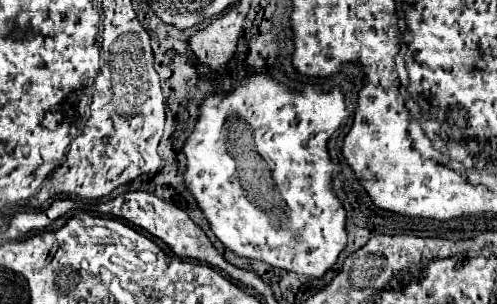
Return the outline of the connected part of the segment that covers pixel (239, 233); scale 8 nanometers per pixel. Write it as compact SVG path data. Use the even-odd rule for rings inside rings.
M250 72L250 76L246 76L246 84L240 84L236 88L232 88L230 92L210 92L202 98L200 102L200 114L196 120L196 126L192 130L192 134L186 138L184 142L184 154L186 154L186 170L184 170L184 186L186 190L192 194L192 198L196 200L198 208L202 210L202 214L206 216L212 232L216 234L216 238L232 252L236 252L238 256L246 256L246 258L256 258L262 262L268 262L276 268L284 268L284 270L292 270L296 274L304 274L304 276L324 276L328 268L334 266L334 262L338 260L338 254L344 250L346 246L346 210L342 206L342 202L338 200L334 188L332 188L332 158L328 154L328 138L338 132L342 120L346 118L346 104L344 104L344 88L342 86L332 86L330 92L300 92L300 90L292 90L286 84L274 80L268 72Z

